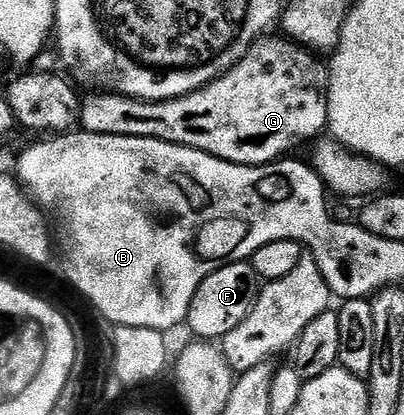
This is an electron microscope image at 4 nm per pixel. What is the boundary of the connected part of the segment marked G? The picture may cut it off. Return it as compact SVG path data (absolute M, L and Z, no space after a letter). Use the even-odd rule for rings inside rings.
M269 36L258 37L246 51L245 57L237 65L231 66L222 77L208 81L194 93L170 101L139 101L135 97L122 97L119 93L90 92L93 94L81 102L80 128L86 133L154 137L210 153L236 165L270 165L284 158L288 154L285 152L300 141L312 142L326 132L329 123L329 71L326 62L318 59L310 50L280 36Z

